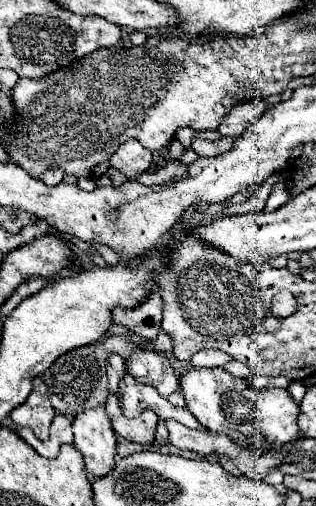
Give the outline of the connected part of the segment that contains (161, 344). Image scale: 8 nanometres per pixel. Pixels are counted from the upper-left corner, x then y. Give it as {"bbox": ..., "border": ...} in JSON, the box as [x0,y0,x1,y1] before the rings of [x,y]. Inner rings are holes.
{"bbox":[146,331,172,353],"border":[[[160,331],[160,333],[158,333],[158,337],[152,341],[152,345],[150,345],[150,347],[146,347],[146,349],[168,353],[168,351],[172,351],[172,341],[170,341],[170,337],[168,337],[164,331]]]}

